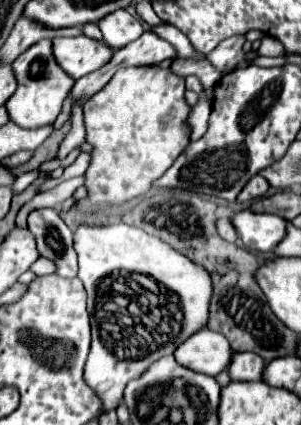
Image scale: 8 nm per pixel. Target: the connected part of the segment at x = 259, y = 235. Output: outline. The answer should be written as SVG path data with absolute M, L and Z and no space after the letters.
M245 209L235 213L231 217L231 223L243 245L253 251L273 251L275 245L285 237L285 221L275 215L251 213L249 209Z

